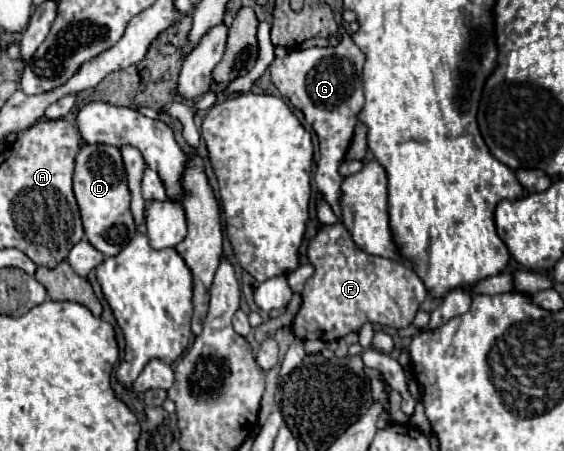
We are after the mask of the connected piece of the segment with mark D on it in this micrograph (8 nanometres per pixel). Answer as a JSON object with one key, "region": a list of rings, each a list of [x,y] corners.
{"region":[[[83,145],[75,157],[73,191],[89,243],[105,257],[117,255],[137,233],[129,211],[129,189],[121,151],[111,145]]]}

